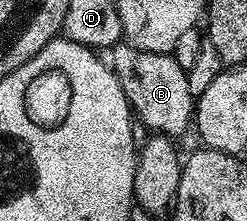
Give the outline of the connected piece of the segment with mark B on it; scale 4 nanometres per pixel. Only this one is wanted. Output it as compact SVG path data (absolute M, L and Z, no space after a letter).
M122 41L111 49L111 55L113 72L117 75L119 85L123 85L123 93L140 126L142 123L143 126L150 127L150 132L170 137L178 137L177 135L183 134L188 127L190 130L195 97L191 89L187 89L186 71L175 62L172 54L147 53Z

